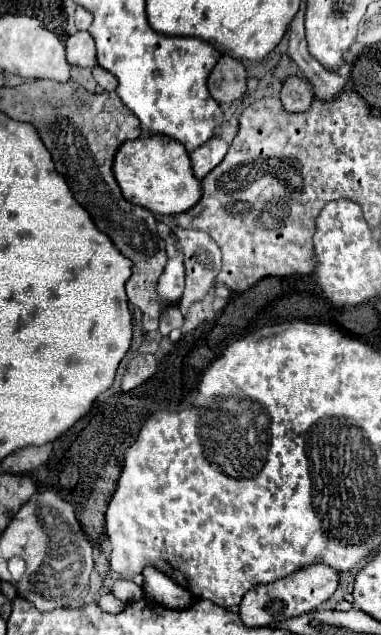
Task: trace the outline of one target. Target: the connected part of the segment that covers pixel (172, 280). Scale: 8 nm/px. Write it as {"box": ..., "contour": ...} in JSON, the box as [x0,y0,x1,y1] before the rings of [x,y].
{"box":[158,234,184,304],"contour":[[[170,234],[164,236],[168,242],[168,264],[164,268],[164,274],[158,282],[158,294],[166,304],[176,304],[184,290],[184,268],[182,268],[182,254],[176,250],[174,238]]]}

